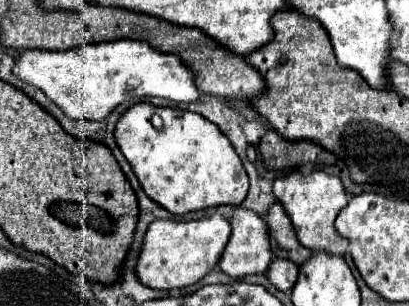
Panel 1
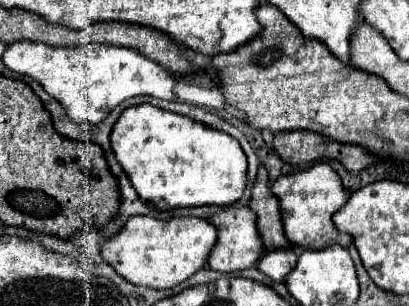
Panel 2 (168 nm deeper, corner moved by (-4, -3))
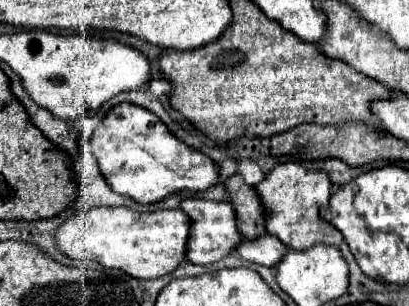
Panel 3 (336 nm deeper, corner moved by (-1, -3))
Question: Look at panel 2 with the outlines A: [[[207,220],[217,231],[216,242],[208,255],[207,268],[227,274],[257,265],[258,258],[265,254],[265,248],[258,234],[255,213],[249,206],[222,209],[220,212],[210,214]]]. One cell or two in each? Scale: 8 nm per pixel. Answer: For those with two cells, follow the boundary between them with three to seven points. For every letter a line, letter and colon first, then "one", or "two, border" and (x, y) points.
A: one

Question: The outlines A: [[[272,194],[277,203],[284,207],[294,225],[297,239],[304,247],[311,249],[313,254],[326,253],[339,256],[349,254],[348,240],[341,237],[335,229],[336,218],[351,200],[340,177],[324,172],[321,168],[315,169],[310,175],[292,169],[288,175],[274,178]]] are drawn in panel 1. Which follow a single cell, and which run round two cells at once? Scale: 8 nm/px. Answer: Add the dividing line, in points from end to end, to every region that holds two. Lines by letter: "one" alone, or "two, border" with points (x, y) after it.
A: one

